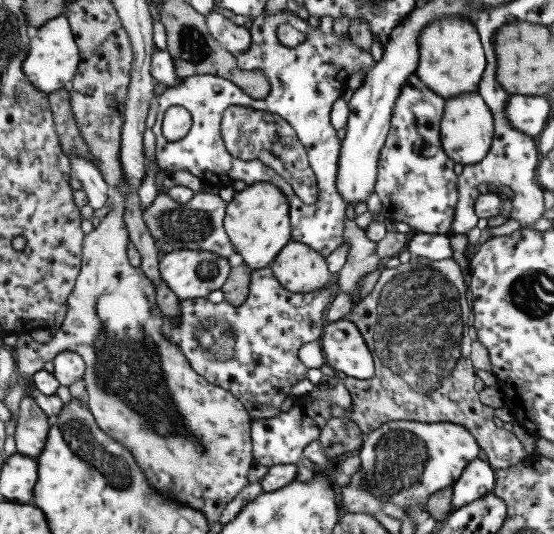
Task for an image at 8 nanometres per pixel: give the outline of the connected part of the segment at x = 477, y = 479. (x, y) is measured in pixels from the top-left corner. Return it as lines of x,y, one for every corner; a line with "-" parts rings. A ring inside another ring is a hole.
482,456
470,459
470,462
462,469
460,476
451,484
451,507
448,515
461,506
464,506
485,494
491,493
494,488
494,479
495,469
493,469

